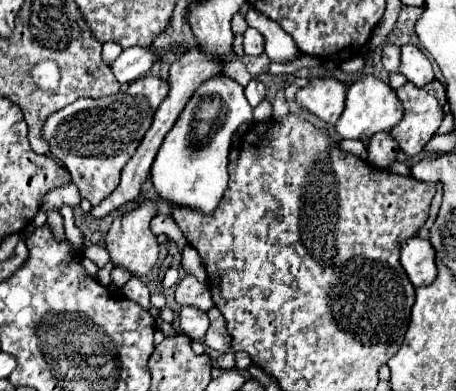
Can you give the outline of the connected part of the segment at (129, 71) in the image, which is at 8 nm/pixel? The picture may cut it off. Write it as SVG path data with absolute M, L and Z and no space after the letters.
M132 46L132 48L126 48L110 68L120 84L128 84L148 74L158 60L160 56L152 48Z

